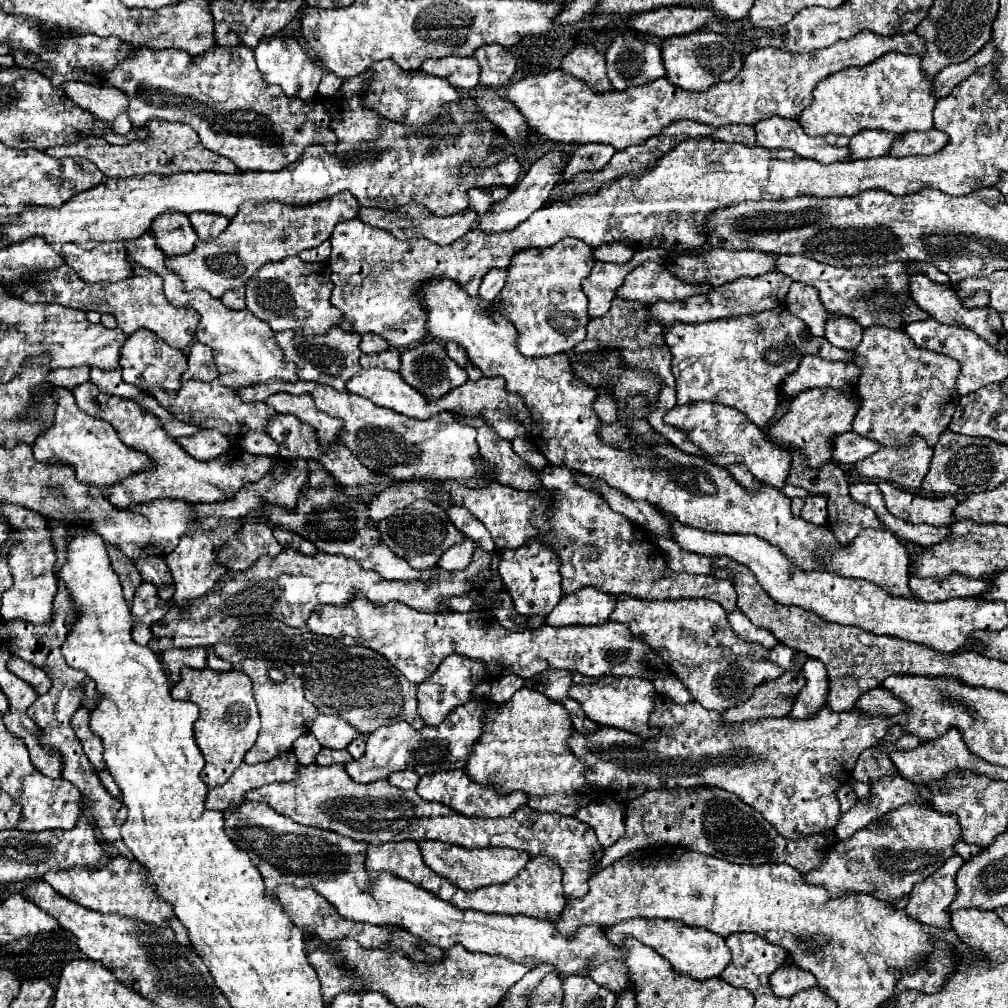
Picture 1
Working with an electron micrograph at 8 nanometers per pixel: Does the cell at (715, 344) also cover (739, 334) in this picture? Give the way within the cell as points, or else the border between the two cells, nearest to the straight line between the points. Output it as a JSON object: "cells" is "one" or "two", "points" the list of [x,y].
{"cells":"one","points":[[727,336]]}

